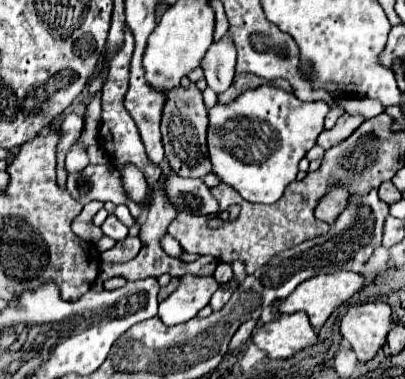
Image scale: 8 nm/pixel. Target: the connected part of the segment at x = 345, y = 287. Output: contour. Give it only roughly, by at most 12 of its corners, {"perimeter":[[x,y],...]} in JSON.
{"perimeter":[[354,271],[318,275],[300,283],[280,305],[304,311],[320,329],[366,279]]}

